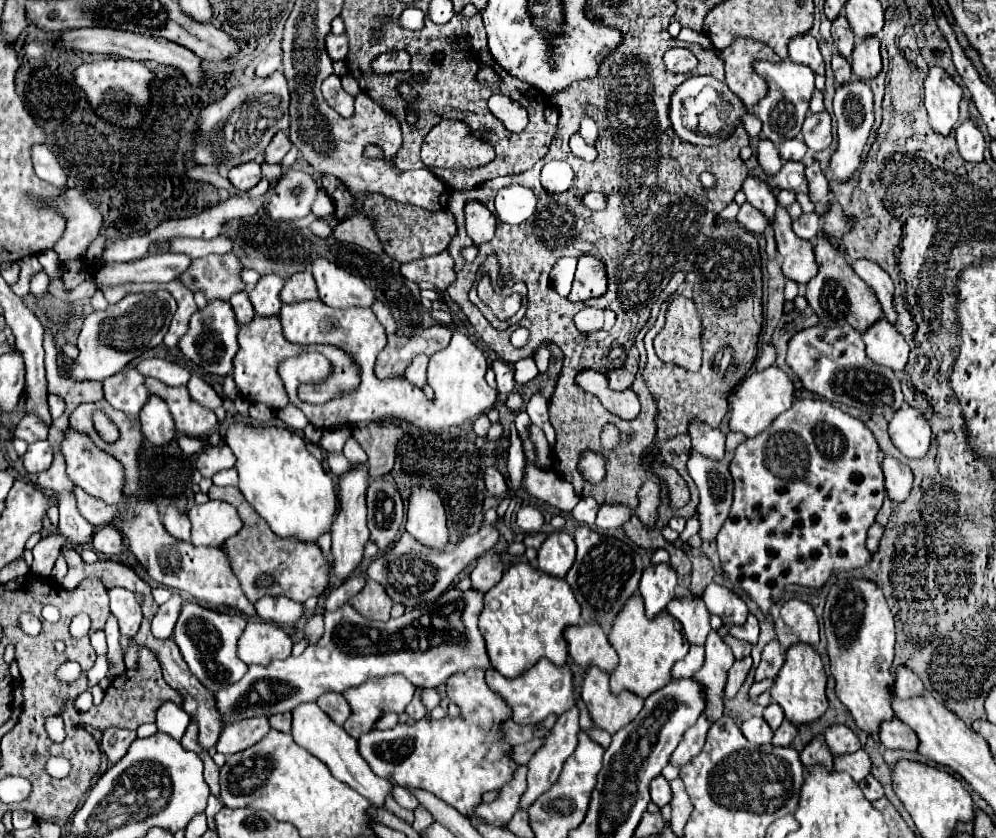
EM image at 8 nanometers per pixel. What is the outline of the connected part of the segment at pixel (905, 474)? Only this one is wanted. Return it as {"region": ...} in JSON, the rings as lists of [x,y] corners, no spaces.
{"region":[[[884,455],[882,457],[882,471],[884,471],[884,485],[886,485],[890,499],[894,499],[898,503],[904,501],[912,489],[912,481],[914,481],[910,467],[900,463],[892,455]]]}

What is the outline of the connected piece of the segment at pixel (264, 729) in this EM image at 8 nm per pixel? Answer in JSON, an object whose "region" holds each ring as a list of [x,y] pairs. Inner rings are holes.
{"region":[[[256,717],[256,719],[244,719],[242,723],[232,723],[226,727],[216,743],[218,753],[230,755],[248,749],[250,745],[258,743],[266,733],[270,731],[268,717]]]}

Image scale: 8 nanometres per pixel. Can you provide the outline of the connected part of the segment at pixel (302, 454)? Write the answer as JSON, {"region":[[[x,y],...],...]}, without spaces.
{"region":[[[232,423],[224,435],[236,455],[238,489],[280,537],[296,535],[302,541],[316,541],[336,517],[336,485],[322,469],[322,463],[306,451],[306,441],[286,427],[252,427]]]}

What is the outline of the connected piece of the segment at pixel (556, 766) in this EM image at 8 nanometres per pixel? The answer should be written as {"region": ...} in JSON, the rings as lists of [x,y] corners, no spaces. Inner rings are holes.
{"region":[[[572,707],[570,711],[566,711],[564,715],[560,715],[554,723],[554,727],[550,729],[550,735],[546,735],[542,739],[542,747],[532,755],[530,763],[528,763],[528,789],[526,789],[526,795],[522,795],[522,803],[520,803],[520,809],[526,809],[530,803],[534,803],[544,791],[548,791],[560,771],[562,771],[562,765],[564,761],[574,753],[576,749],[576,743],[578,743],[578,731],[580,731],[580,725],[578,725],[578,709]]]}

